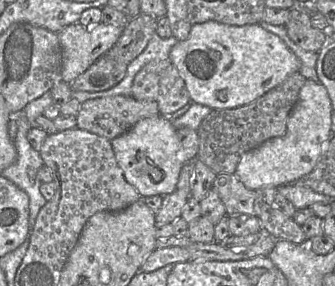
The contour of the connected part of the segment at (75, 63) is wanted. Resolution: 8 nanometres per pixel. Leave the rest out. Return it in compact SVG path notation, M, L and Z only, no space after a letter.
M74 23L58 32L62 49L61 80L71 83L104 55L121 37L124 27Z

